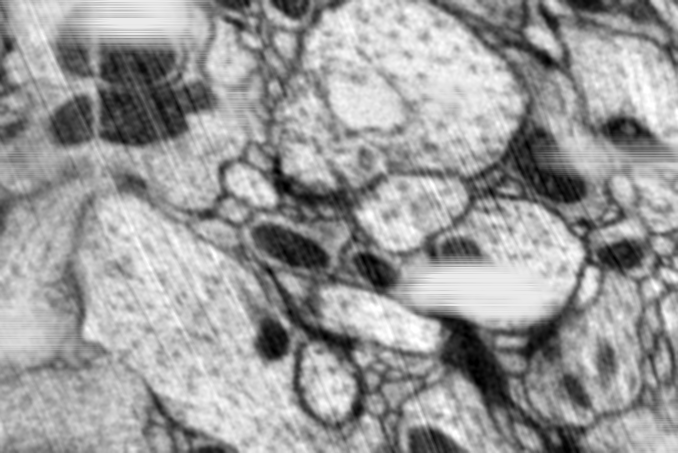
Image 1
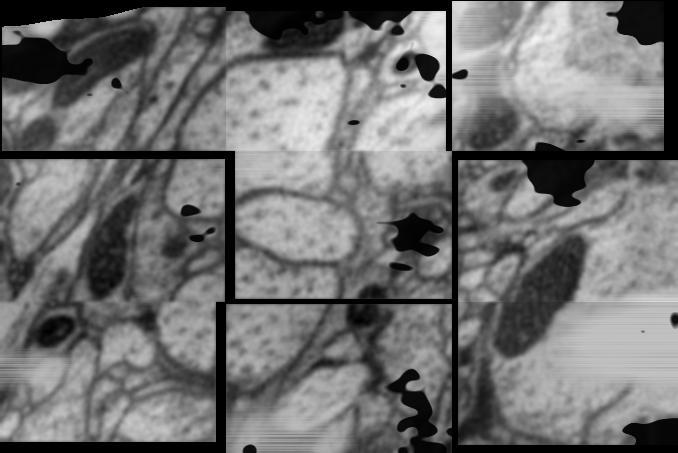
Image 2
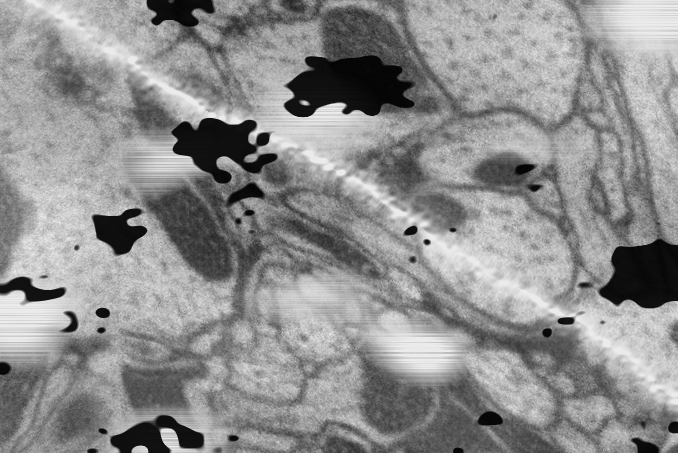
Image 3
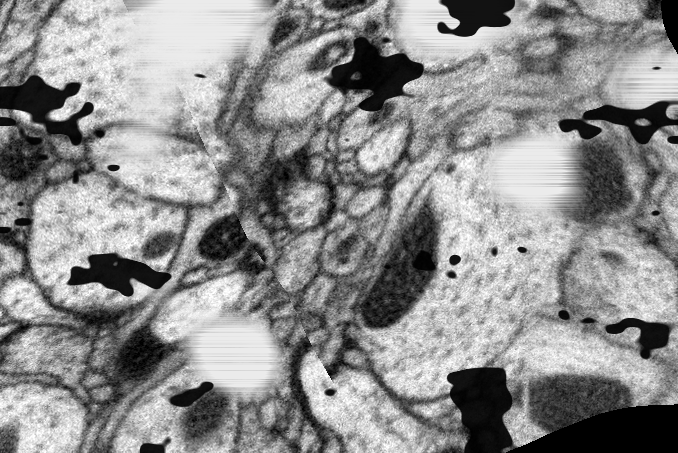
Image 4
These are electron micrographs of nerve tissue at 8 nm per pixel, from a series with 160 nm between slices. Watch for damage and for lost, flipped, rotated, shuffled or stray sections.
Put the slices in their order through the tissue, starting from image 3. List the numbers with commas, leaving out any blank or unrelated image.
3, 2, 4, 1

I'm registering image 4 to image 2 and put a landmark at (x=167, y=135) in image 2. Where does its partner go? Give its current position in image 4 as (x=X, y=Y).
(x=11, y=47)

